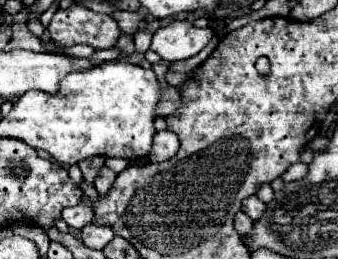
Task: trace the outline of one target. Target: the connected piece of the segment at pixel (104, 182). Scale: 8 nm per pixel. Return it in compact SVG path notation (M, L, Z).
M103 167L103 169L99 169L99 173L97 173L97 177L95 177L95 181L93 181L93 185L95 185L95 189L99 191L99 193L107 193L109 189L111 189L111 185L113 185L113 181L115 181L115 171L113 169L109 169L109 167Z

